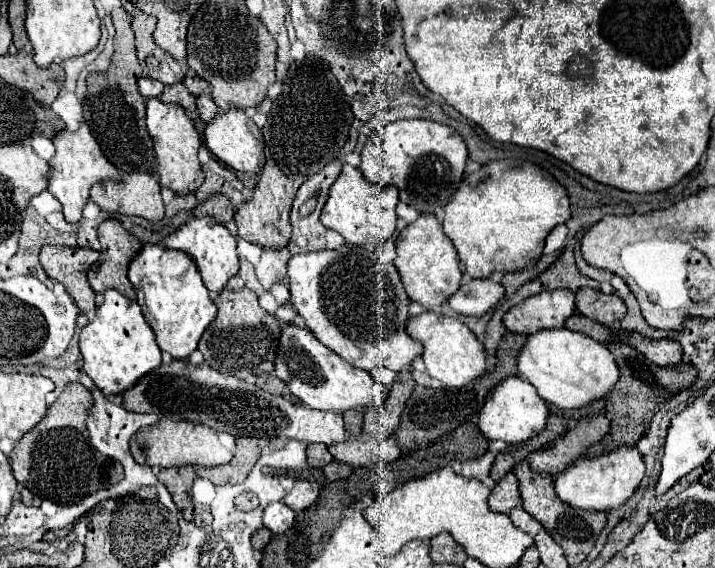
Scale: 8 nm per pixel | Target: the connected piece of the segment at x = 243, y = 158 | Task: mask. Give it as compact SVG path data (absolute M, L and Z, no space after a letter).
M242 109L220 113L218 119L208 123L204 137L206 137L206 147L210 149L210 153L218 161L226 163L230 169L248 171L248 173L254 173L254 175L258 175L262 171L262 165L264 165L262 131L254 125L254 121L250 117L246 117L246 113Z

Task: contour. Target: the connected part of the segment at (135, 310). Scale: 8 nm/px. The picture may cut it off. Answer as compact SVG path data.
M114 289L104 293L104 303L98 307L96 317L80 331L80 353L84 361L84 373L106 395L122 395L134 387L140 377L154 371L162 363L162 353L156 345L150 325L142 315L140 305Z

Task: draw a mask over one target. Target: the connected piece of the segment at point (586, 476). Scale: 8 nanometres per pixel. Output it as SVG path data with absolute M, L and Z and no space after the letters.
M620 447L608 455L596 459L580 459L574 467L568 467L562 475L556 475L554 489L560 501L584 509L584 511L612 511L622 507L638 489L644 477L644 461L636 447Z

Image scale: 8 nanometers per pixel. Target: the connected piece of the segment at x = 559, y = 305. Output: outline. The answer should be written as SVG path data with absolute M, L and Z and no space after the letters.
M554 289L552 293L542 291L530 299L526 299L524 303L520 303L518 307L512 307L506 315L504 315L504 325L508 331L512 333L522 333L522 335L532 335L540 329L556 329L556 327L564 327L564 321L576 311L574 307L574 293L570 289Z

